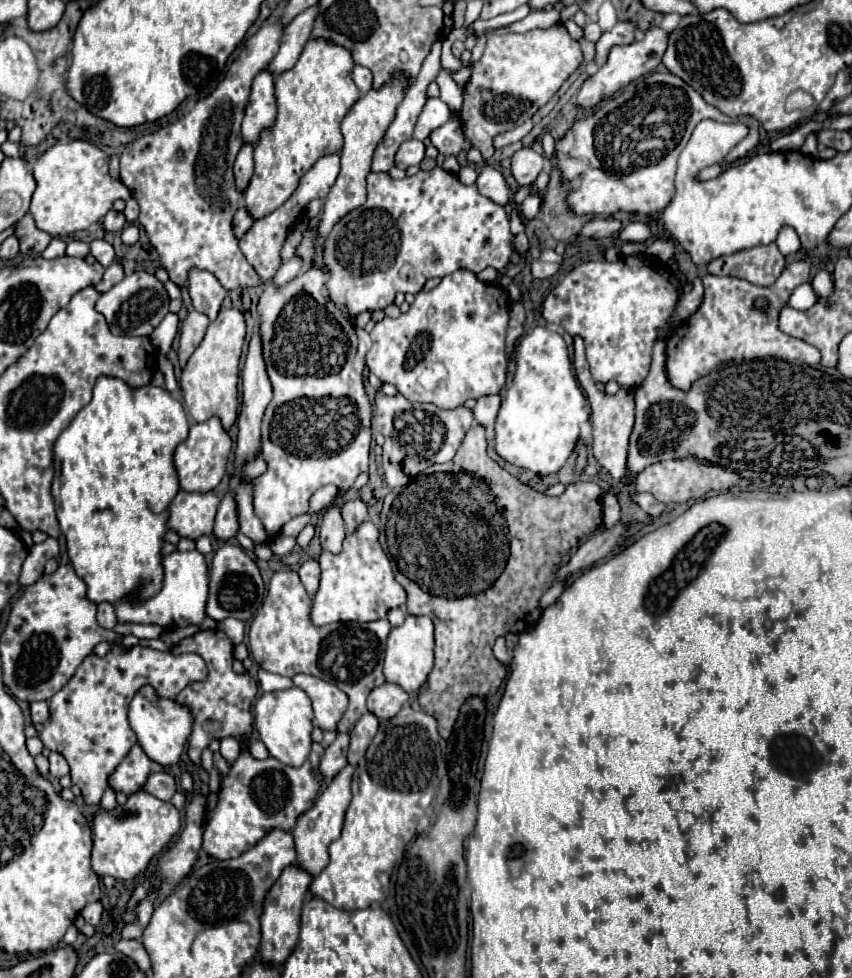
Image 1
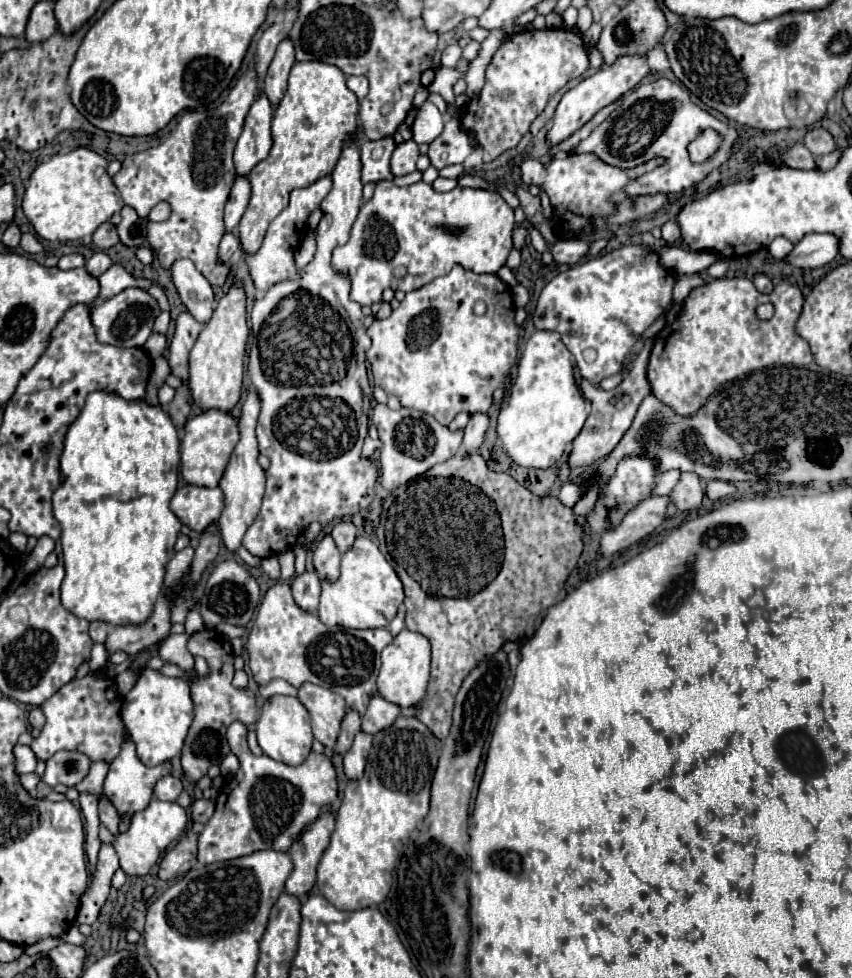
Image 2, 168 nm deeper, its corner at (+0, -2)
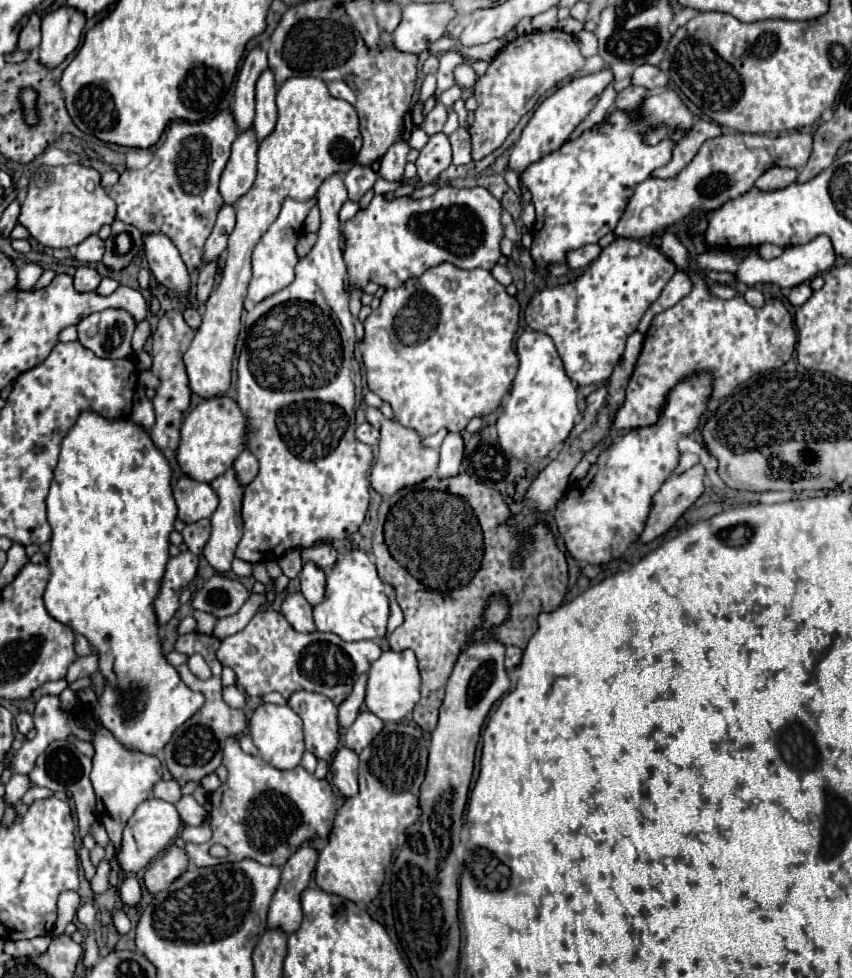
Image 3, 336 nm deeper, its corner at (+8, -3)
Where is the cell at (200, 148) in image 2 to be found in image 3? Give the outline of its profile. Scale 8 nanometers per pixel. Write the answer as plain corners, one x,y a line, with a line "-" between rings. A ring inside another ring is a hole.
230,108
220,112
218,116
214,116
208,124
174,120
168,126
166,138
158,146
152,162
142,170
126,168
120,174
120,180
110,188
110,196
118,204
116,218
122,220
124,224
136,226
144,236
150,236
156,232
166,234
174,242
174,246
180,250
180,256
182,256
184,264
188,266
188,270
200,270
204,264
204,242
206,242
208,234
212,232
220,206
224,204
220,190
218,190
218,182
220,182
220,174
228,162
230,146
236,140
236,136
238,136
238,126
236,126
236,120
234,120

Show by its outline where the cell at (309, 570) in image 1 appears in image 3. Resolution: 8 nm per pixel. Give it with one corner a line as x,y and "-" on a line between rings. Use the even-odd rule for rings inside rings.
302,592
286,594
286,598
282,602
282,614
300,632
316,630
316,626
312,622
312,604
304,598

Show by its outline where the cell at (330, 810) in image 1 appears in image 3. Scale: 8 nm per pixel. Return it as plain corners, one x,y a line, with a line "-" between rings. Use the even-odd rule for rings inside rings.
304,842
282,866
280,886
274,892
270,912
268,912
268,926
280,926
286,934
298,930
302,920
300,908
300,892
308,886
310,876
316,866
318,852
310,842

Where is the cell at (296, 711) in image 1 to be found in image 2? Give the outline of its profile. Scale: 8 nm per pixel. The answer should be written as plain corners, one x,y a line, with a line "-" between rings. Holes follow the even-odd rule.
274,695
266,701
266,705
262,707
262,715
256,723
256,733
262,751
268,757
282,761
286,765
300,765
308,757
314,741
306,707
296,697
284,697
284,695

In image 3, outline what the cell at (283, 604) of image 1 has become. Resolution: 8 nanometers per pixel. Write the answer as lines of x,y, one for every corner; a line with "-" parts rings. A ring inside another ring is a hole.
268,608
258,610
244,630
224,638
216,656
222,666
230,666
236,672
236,682
244,686
248,696
262,696
276,690
284,698
290,698
296,690
310,690
326,694
338,706
380,652
382,648
374,640
344,642
330,632
298,632
282,612

